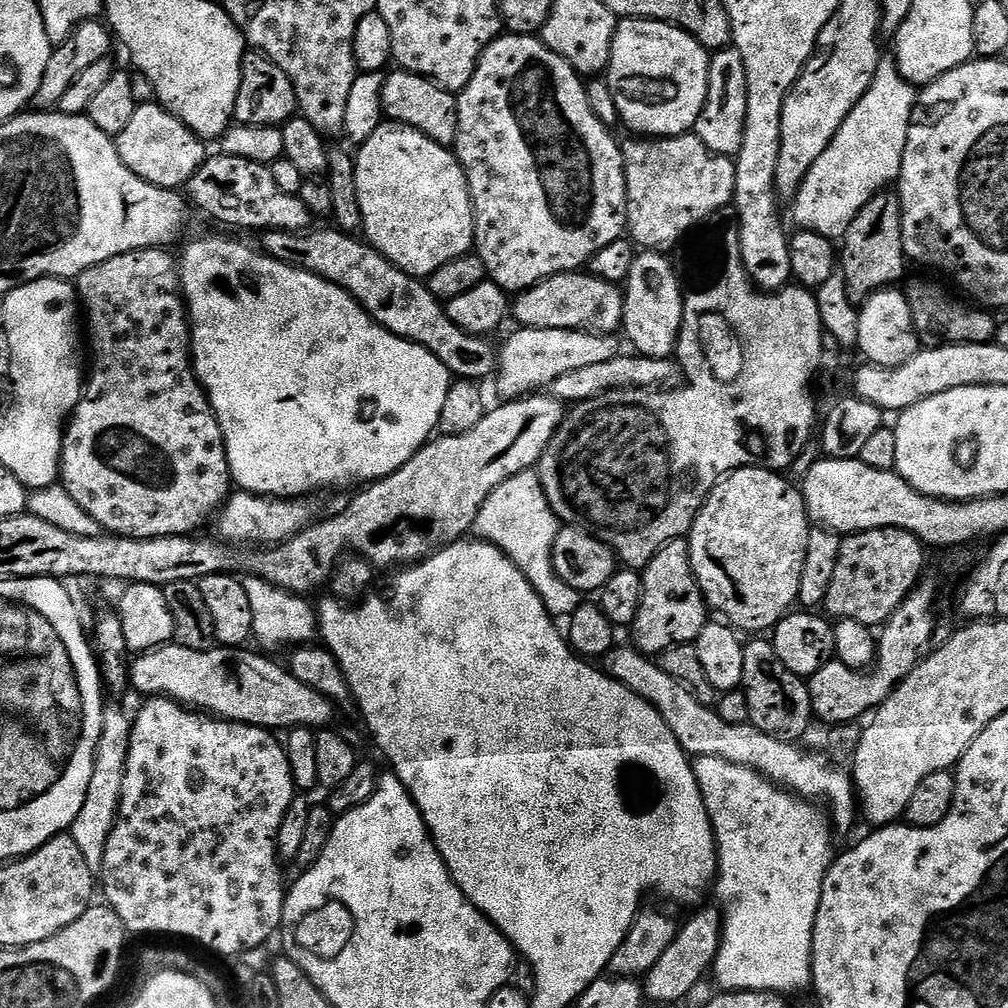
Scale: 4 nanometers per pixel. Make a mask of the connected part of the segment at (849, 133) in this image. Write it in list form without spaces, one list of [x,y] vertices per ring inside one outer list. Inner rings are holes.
[[[888,58],[881,59],[876,68],[876,77],[870,82],[866,94],[862,94],[854,110],[846,114],[846,122],[842,122],[838,134],[834,134],[830,146],[826,146],[826,150],[818,154],[818,162],[810,166],[810,174],[806,174],[802,186],[791,201],[797,229],[822,234],[833,242],[839,241],[846,230],[850,230],[850,222],[858,218],[858,210],[862,210],[862,206],[866,206],[866,202],[870,202],[874,194],[885,191],[899,181],[902,154],[906,150],[906,134],[910,130],[917,95],[917,89],[900,76],[895,63]]]

